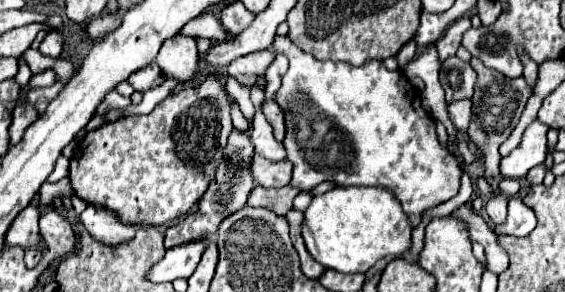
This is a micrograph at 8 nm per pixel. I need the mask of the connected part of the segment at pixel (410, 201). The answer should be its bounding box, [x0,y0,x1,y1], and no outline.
[274,36,462,228]

